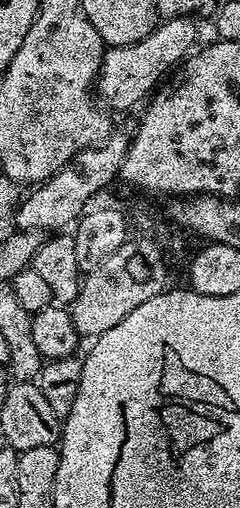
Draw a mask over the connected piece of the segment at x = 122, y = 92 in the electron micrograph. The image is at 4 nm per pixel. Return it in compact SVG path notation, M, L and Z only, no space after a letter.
M173 16L157 23L152 32L136 44L109 47L100 63L100 73L97 74L94 85L99 103L113 113L124 112L135 104L143 105L157 91L156 83L197 47L196 22L186 16Z

